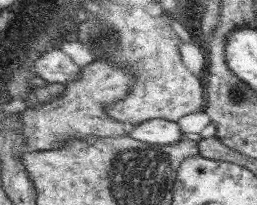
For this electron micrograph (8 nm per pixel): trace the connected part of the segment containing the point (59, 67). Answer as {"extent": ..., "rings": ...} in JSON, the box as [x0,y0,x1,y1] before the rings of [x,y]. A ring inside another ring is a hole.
{"extent":[31,49,81,84],"rings":[[[59,49],[45,51],[32,61],[31,71],[48,83],[68,84],[79,79],[81,70]]]}

